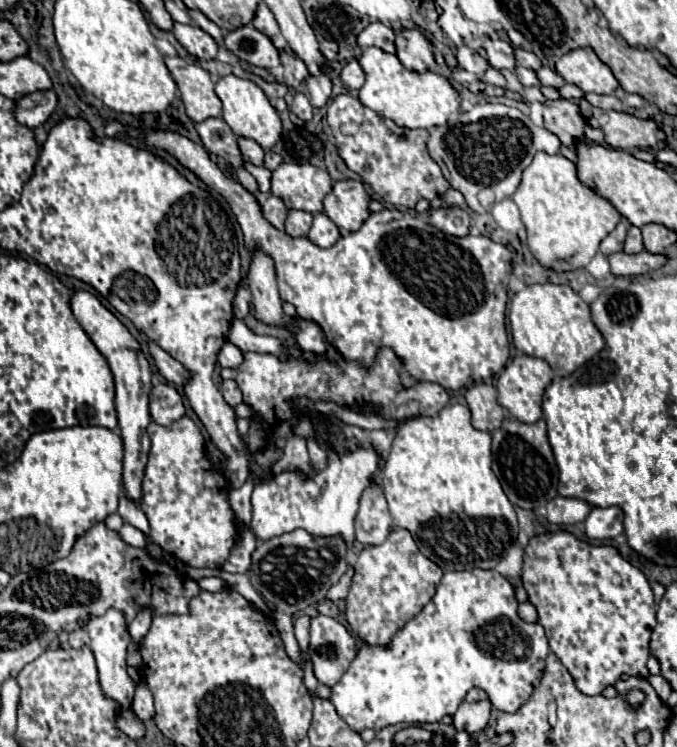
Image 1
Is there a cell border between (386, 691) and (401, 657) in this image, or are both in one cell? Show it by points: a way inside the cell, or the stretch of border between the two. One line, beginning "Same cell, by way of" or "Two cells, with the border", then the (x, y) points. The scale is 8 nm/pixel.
Same cell, by way of (391, 674)

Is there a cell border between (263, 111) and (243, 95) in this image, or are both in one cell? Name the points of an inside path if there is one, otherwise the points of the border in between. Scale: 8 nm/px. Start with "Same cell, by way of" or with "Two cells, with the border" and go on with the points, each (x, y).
Same cell, by way of (256, 109)

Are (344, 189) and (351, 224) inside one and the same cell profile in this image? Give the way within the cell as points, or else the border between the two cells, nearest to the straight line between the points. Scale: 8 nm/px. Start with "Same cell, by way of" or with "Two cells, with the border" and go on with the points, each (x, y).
Same cell, by way of (345, 202)

